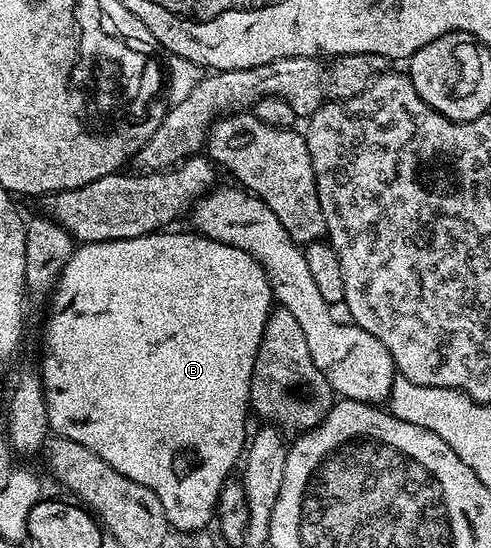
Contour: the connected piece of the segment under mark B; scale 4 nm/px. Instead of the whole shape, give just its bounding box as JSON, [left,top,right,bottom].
[39,229,275,531]

